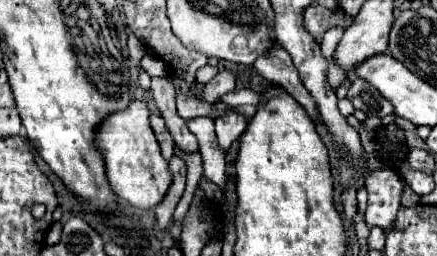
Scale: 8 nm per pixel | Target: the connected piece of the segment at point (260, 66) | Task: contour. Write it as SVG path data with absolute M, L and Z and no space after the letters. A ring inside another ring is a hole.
M281 46L277 48L271 48L267 54L259 56L255 60L255 70L271 84L283 88L285 92L289 92L303 108L305 112L309 114L309 118L317 124L323 124L321 116L319 116L319 110L315 108L315 100L311 98L311 94L305 90L299 74L297 74L297 68L293 66L293 60L291 56L287 54L287 50L283 50Z

